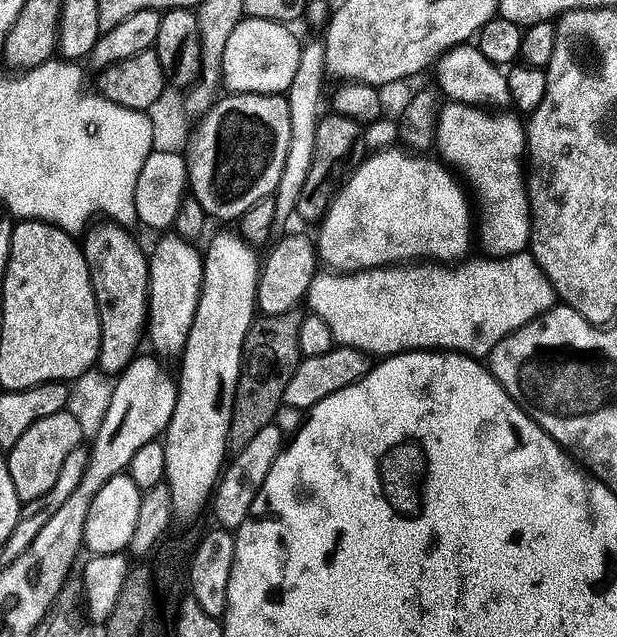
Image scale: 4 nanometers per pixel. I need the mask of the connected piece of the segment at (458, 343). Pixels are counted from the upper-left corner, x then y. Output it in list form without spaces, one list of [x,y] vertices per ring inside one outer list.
[[[524,253],[521,255],[509,255],[506,257],[482,257],[476,263],[463,263],[460,267],[437,267],[435,265],[413,265],[403,267],[404,265],[384,265],[376,268],[364,268],[359,272],[346,275],[329,275],[329,285],[331,287],[315,287],[310,283],[305,300],[308,312],[318,316],[330,325],[331,331],[335,335],[336,342],[342,347],[351,347],[361,350],[366,354],[377,358],[390,358],[392,355],[400,355],[406,351],[418,350],[450,350],[455,353],[462,353],[468,357],[490,356],[495,346],[503,338],[514,331],[520,330],[526,323],[534,321],[535,318],[545,314],[557,303],[557,292],[547,274],[541,269],[541,265],[535,259],[534,255]]]

